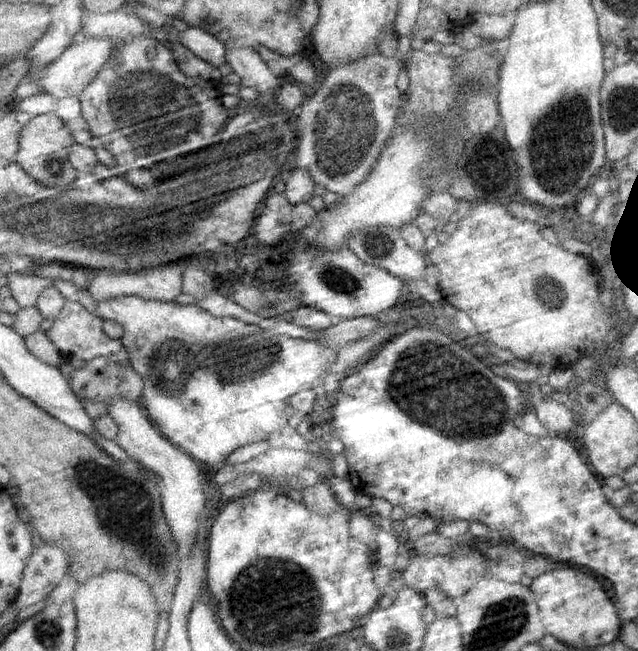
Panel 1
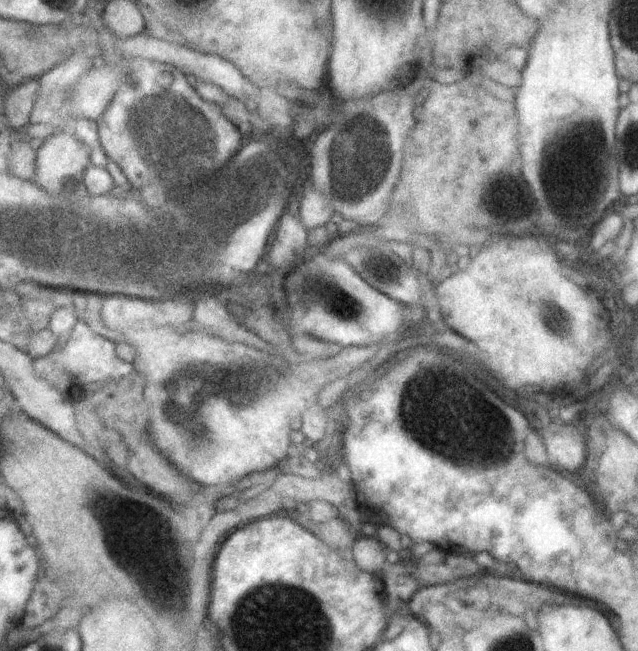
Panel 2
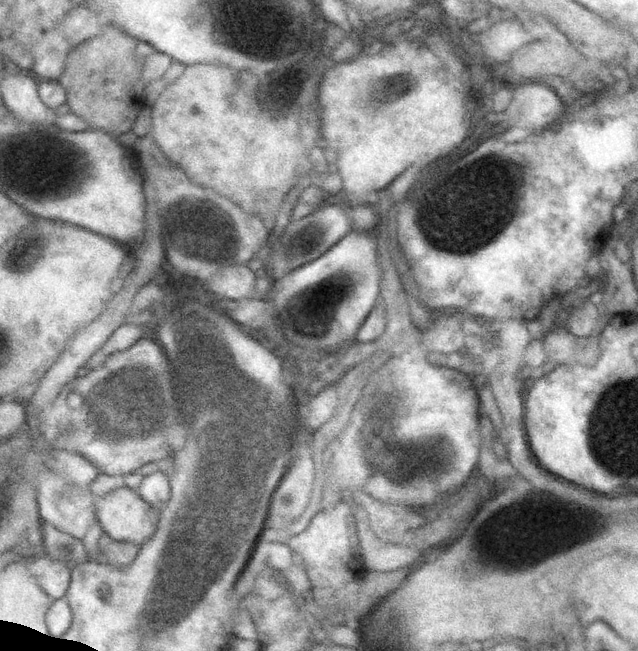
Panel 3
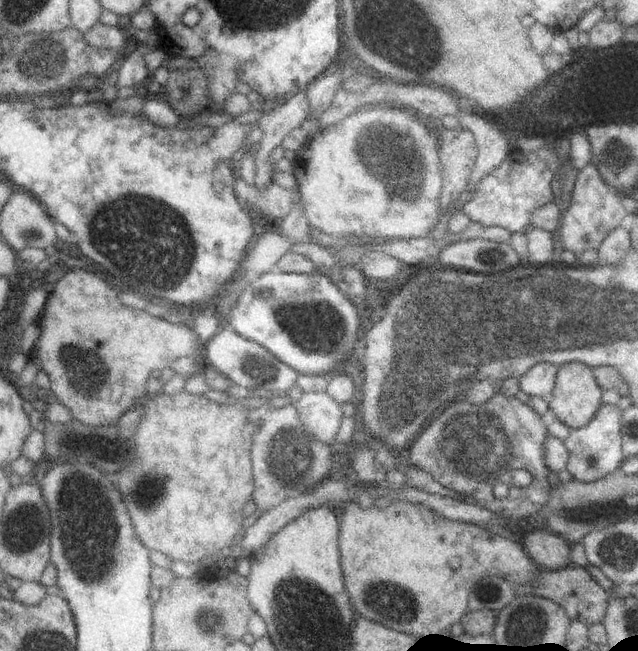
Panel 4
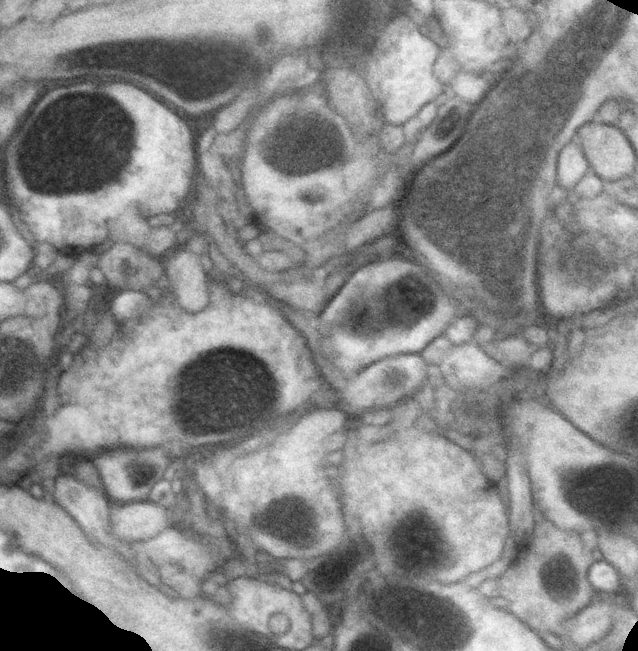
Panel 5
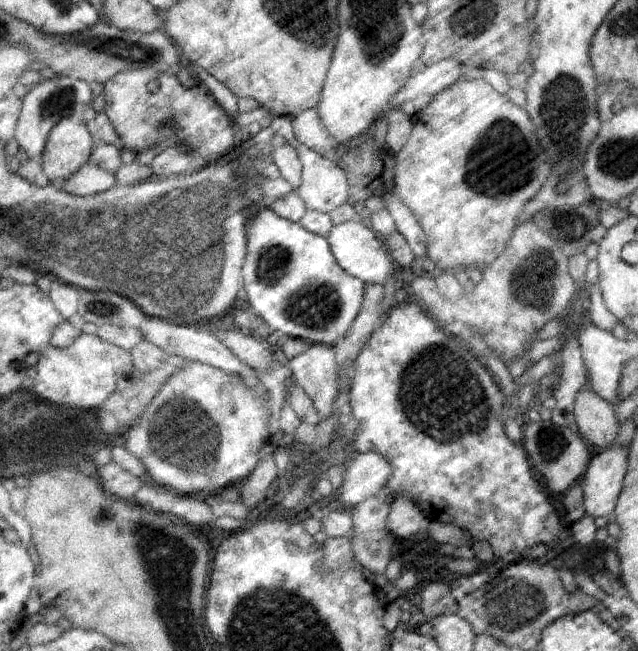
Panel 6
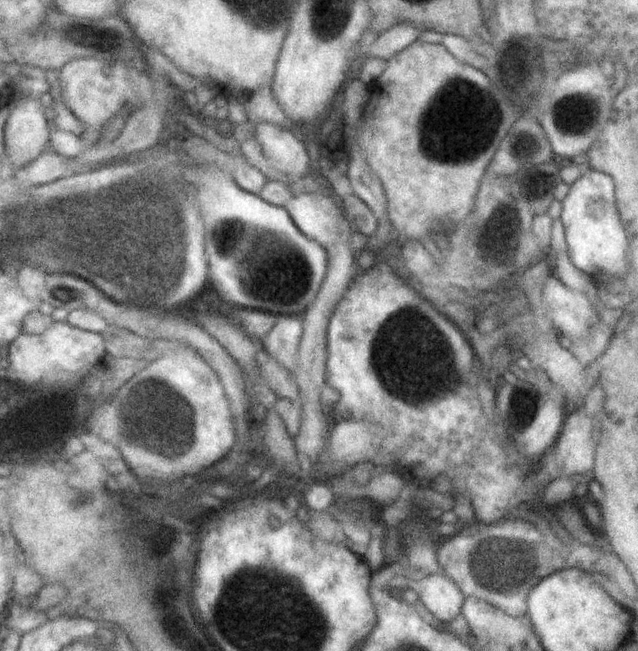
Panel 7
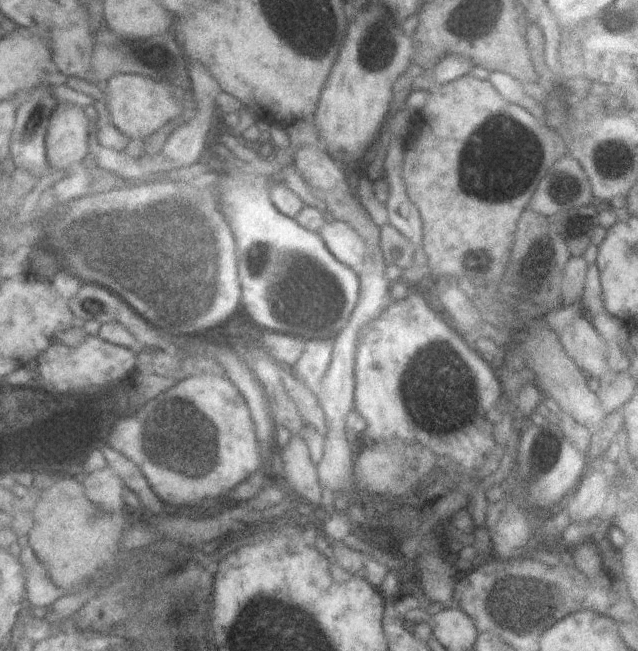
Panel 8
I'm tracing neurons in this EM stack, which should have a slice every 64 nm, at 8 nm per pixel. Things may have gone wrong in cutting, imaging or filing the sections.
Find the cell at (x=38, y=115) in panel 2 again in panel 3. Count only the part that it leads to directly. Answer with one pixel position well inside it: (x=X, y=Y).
(x=74, y=508)

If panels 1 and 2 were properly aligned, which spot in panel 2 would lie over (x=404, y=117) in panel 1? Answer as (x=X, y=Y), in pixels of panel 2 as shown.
(x=420, y=147)

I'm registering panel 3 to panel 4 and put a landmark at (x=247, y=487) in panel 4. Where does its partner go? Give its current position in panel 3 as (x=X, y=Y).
(x=197, y=181)

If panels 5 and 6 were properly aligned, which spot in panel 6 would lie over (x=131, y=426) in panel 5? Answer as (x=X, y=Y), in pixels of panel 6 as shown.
(x=515, y=470)

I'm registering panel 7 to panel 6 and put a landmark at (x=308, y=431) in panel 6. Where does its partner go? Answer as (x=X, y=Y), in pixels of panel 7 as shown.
(x=283, y=405)

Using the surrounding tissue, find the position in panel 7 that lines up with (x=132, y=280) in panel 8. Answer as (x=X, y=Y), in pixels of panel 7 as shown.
(x=98, y=264)

